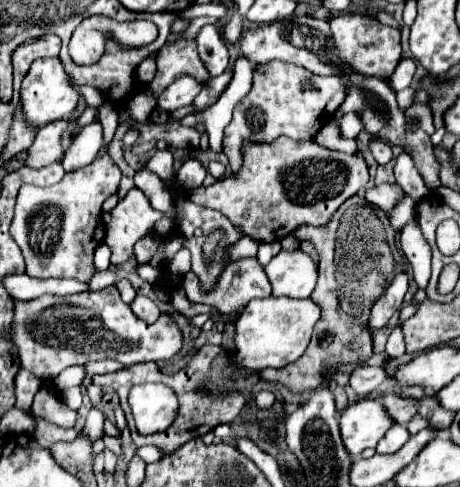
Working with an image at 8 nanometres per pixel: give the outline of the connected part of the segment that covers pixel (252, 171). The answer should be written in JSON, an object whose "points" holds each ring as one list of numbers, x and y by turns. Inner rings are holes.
{"points":[[279,136,271,144,257,144,257,142,243,142,241,148,243,156,243,166,237,174,225,176,215,180,211,186,199,186,195,190,187,190,187,198,193,200,199,206,209,206,213,210,219,210,225,214,245,236,255,238,257,242,273,242,273,240,283,240,287,234,291,234,295,228,303,224,311,226,323,226,329,222,329,218,335,214,335,210,353,194,363,190,369,182,369,168,365,158,355,152,353,156,343,154,343,152,333,152,327,150,313,140,291,140,287,136]]}

